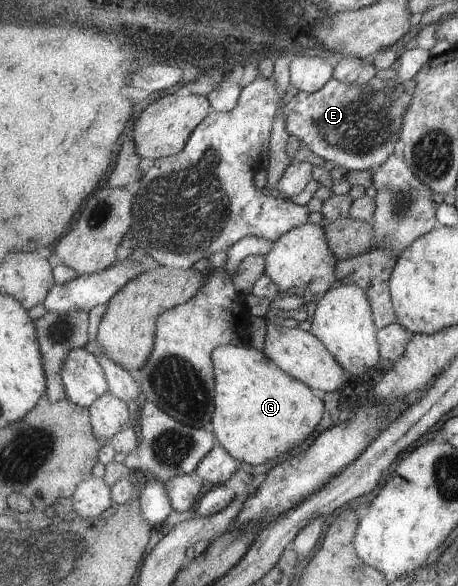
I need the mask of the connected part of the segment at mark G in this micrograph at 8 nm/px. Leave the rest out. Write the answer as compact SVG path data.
M250 344L221 345L212 352L212 359L216 368L216 411L211 422L211 432L233 458L253 466L275 460L287 452L293 452L320 426L325 414L324 399L315 396L304 381L279 368L263 350L260 352Z

